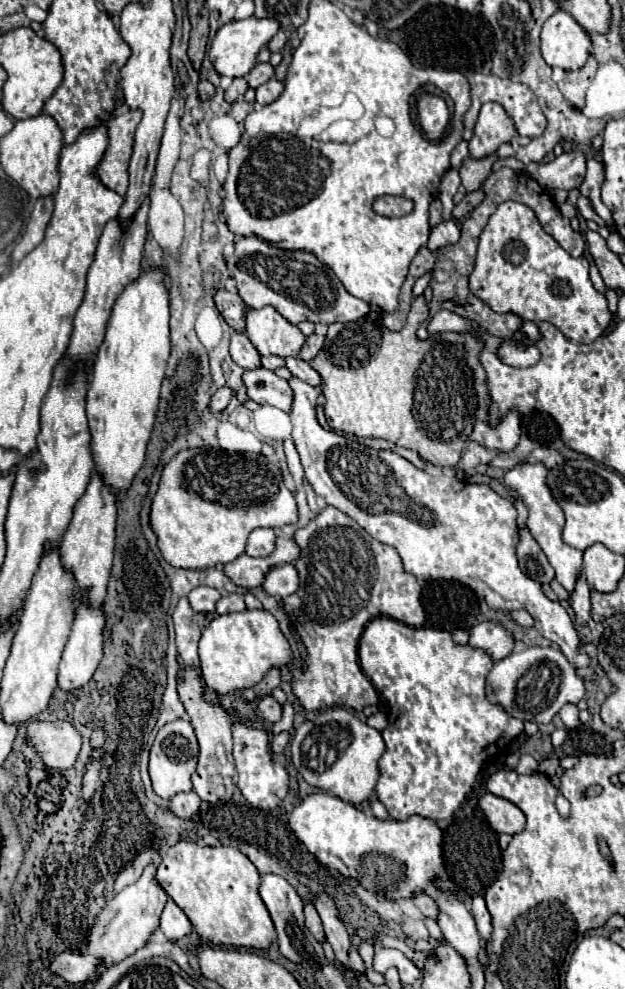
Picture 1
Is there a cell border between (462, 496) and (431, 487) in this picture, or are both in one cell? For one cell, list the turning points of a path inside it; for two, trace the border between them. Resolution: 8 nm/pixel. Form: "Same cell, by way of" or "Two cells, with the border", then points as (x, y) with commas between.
Same cell, by way of (446, 496)

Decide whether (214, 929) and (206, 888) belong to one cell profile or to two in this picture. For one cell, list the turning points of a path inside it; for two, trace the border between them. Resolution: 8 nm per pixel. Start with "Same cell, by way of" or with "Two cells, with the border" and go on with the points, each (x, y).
Same cell, by way of (209, 909)

